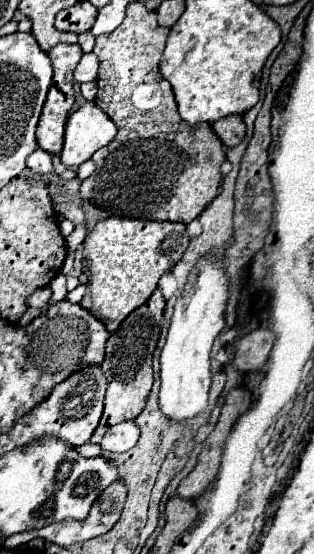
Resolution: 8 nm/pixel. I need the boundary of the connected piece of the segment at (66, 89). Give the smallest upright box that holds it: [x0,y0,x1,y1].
[37,45,83,155]

